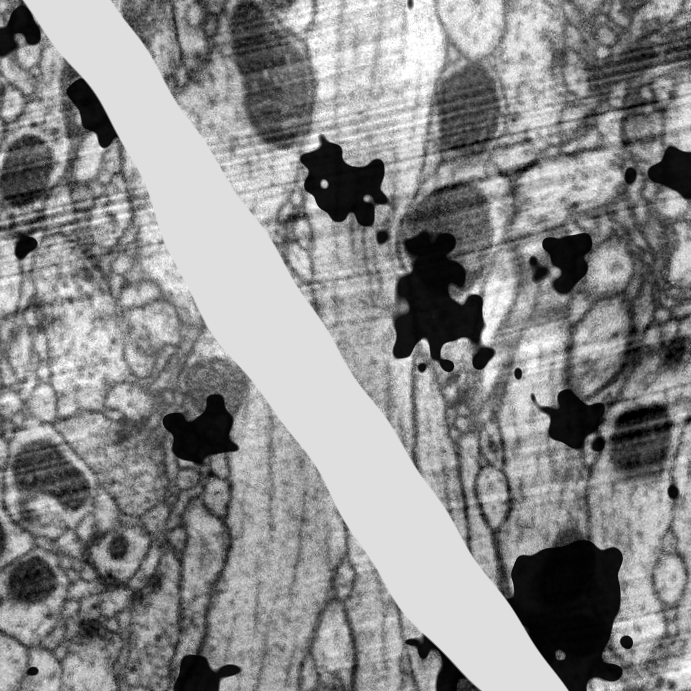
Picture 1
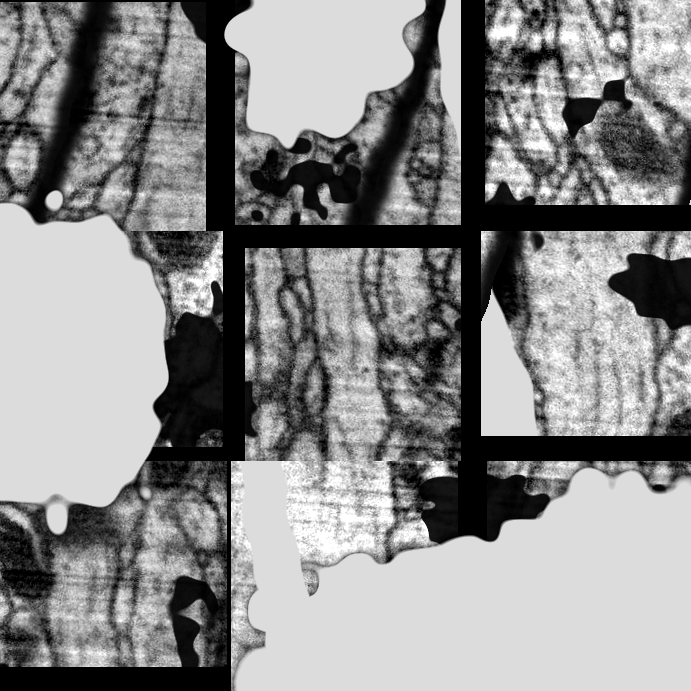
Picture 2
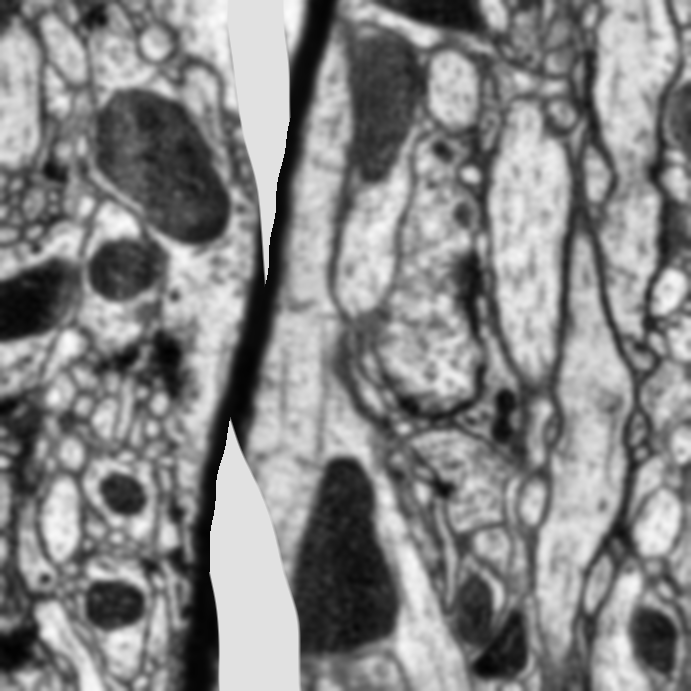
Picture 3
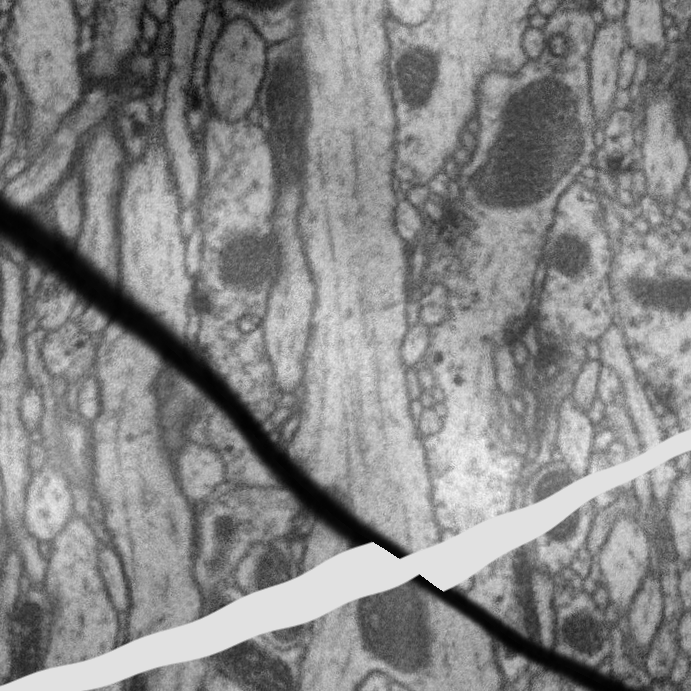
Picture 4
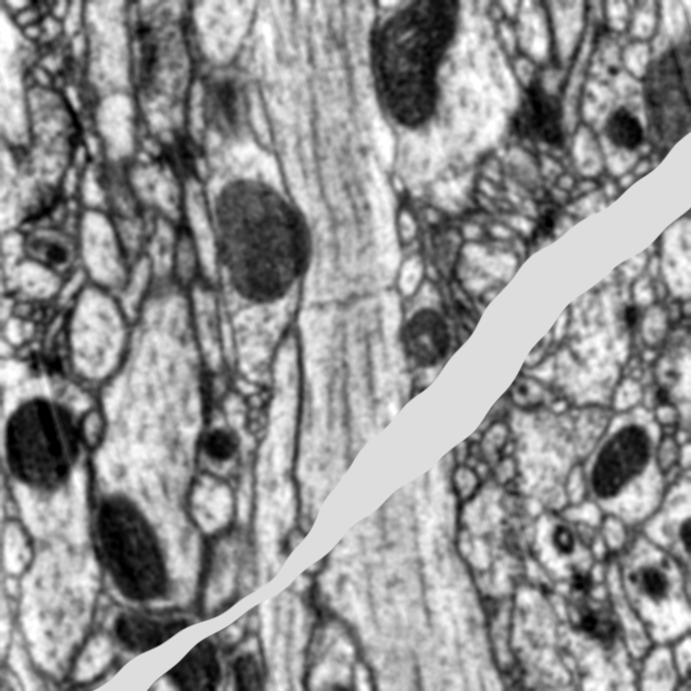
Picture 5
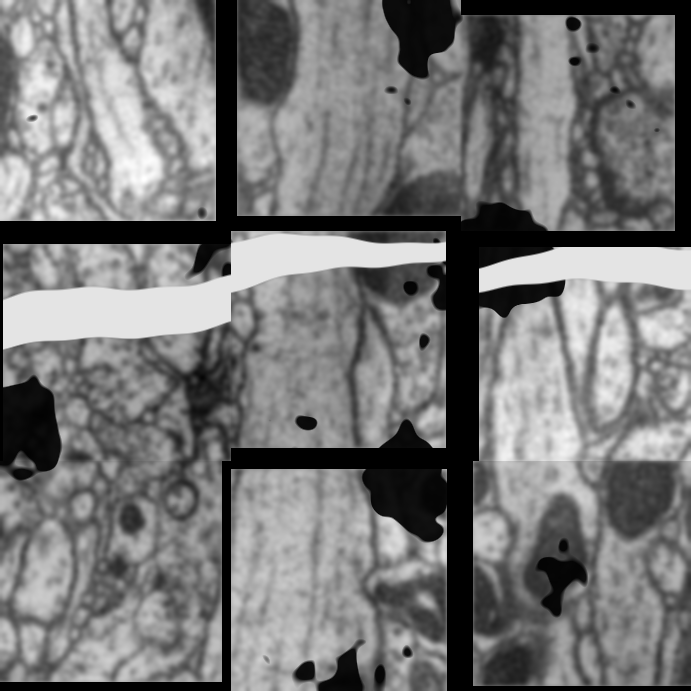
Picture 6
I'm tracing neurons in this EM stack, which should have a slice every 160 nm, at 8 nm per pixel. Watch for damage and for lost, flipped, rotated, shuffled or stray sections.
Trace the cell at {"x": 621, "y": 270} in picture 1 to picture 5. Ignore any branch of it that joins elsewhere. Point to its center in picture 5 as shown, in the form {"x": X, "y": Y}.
{"x": 98, "y": 244}

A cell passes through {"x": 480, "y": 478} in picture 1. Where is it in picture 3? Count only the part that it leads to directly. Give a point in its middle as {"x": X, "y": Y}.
{"x": 530, "y": 509}

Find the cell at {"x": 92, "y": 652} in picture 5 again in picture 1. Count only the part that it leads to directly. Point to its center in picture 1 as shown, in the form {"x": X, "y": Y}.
{"x": 608, "y": 689}

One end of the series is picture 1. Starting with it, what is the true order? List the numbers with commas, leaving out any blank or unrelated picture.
1, 5, 6, 2, 4, 3

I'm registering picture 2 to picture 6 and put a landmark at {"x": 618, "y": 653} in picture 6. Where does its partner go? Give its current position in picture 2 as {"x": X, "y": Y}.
{"x": 157, "y": 620}

